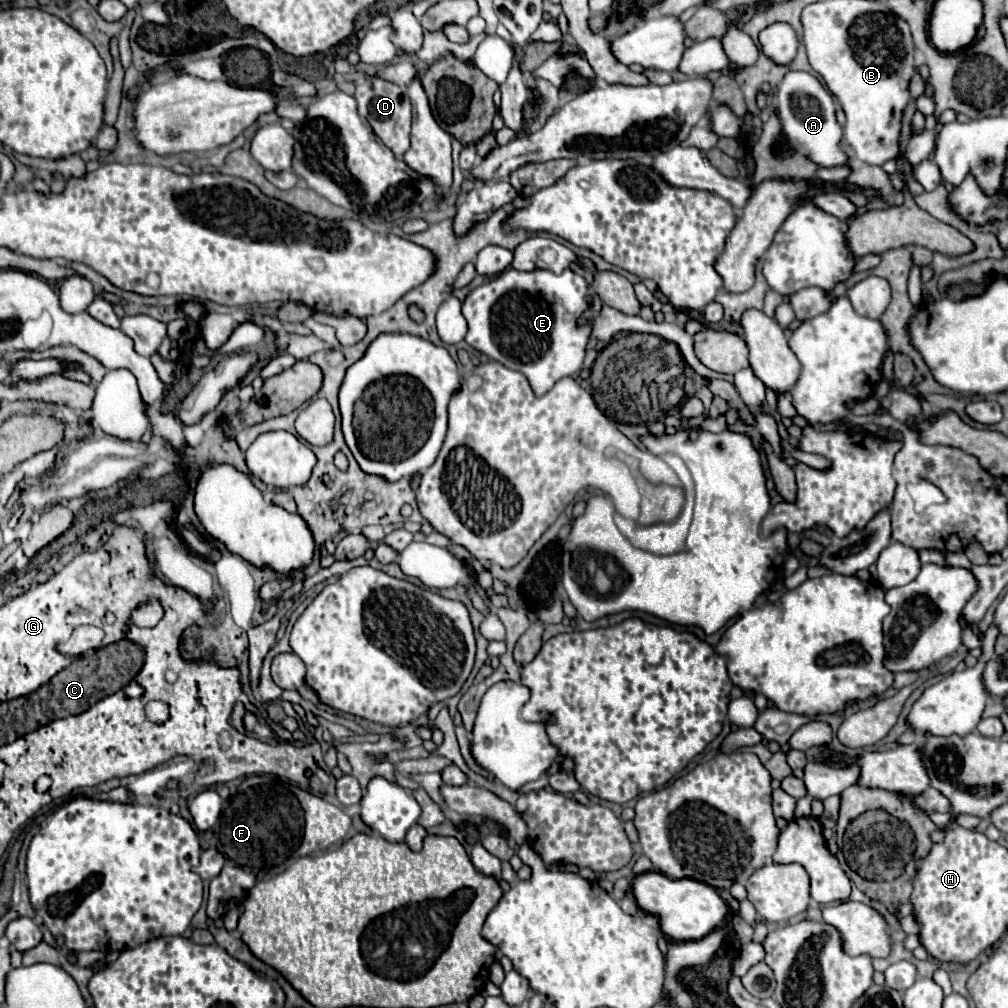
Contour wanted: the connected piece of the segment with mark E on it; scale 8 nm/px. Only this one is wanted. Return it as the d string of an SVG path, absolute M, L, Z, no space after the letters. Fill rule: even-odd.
M509 268L499 278L471 290L465 298L463 316L469 326L465 342L499 364L525 374L533 392L545 394L557 380L581 372L593 318L583 324L579 324L579 318L589 306L589 284L571 268L561 274L541 268L531 272Z

